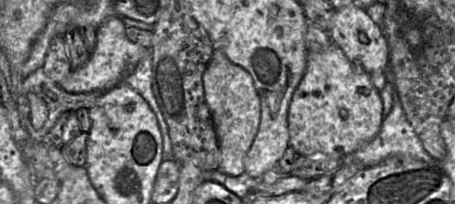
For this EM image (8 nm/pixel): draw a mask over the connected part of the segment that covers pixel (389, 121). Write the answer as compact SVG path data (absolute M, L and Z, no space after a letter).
M396 88L393 92L393 106L390 113L383 118L379 133L353 153L350 160L370 167L393 155L406 155L434 166L438 166L439 163L425 150L408 121Z

